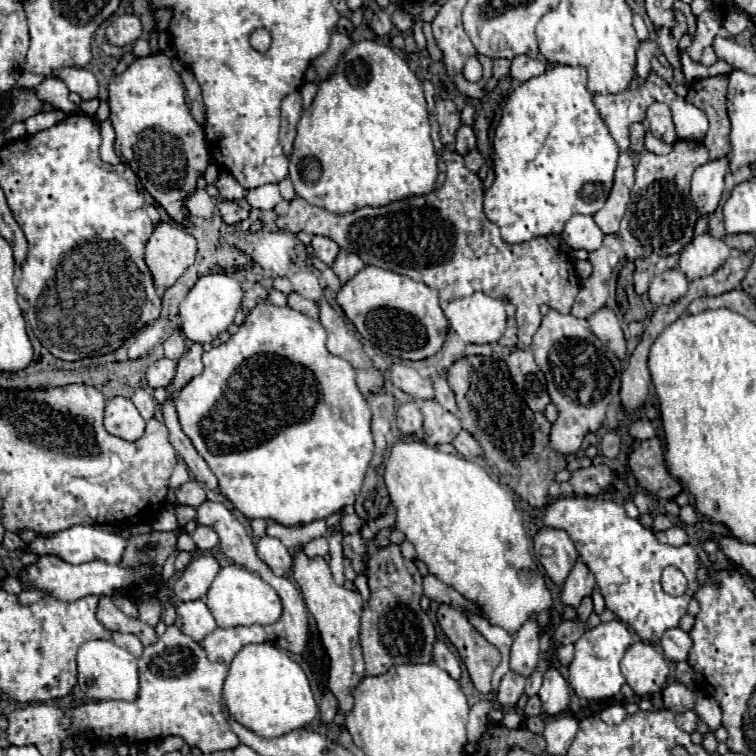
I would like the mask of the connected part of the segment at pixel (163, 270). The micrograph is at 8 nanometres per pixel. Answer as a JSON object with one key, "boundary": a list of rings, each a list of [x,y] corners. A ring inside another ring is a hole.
{"boundary":[[[160,223],[146,243],[146,265],[156,289],[168,289],[194,263],[196,239],[180,225]]]}

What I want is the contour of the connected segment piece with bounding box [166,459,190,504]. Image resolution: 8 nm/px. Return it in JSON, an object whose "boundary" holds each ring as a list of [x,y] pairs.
{"boundary":[[[180,459],[180,461],[178,461],[178,465],[176,465],[176,469],[174,469],[174,473],[172,473],[172,479],[169,481],[169,490],[166,497],[169,503],[175,503],[174,492],[176,487],[180,487],[182,483],[186,483],[188,479],[190,479],[190,475],[188,475],[188,471],[186,471],[186,465],[184,465],[184,461]]]}

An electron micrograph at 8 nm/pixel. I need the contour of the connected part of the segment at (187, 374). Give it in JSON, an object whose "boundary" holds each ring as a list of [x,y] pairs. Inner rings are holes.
{"boundary":[[[194,343],[186,353],[184,357],[180,357],[178,361],[178,369],[176,369],[176,377],[172,381],[172,389],[178,393],[192,377],[200,375],[202,373],[202,345],[200,343]]]}

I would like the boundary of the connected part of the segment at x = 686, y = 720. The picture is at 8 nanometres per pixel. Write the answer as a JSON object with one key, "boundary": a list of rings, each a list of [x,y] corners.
{"boundary":[[[686,711],[686,713],[680,713],[676,715],[676,723],[682,731],[686,733],[692,733],[696,729],[696,721],[698,721],[698,715],[694,711]]]}

